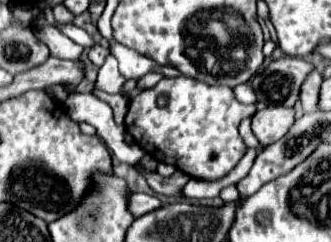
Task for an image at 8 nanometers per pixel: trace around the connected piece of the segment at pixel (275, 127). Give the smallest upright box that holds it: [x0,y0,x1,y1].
[253,107,295,147]

